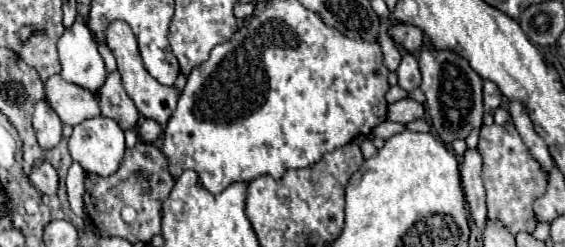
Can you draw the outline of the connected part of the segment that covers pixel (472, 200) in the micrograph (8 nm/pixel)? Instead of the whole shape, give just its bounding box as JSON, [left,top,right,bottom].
[460,150,486,230]

